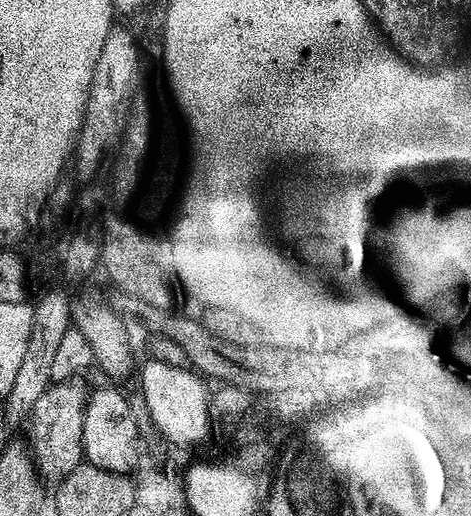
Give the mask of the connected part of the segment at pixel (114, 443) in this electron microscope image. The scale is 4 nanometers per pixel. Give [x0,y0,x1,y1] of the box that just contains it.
[82,385,137,475]

